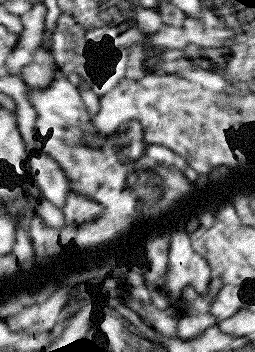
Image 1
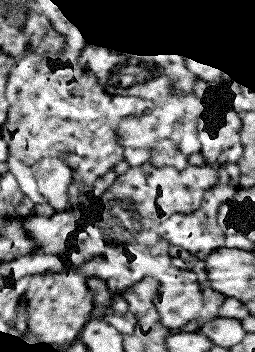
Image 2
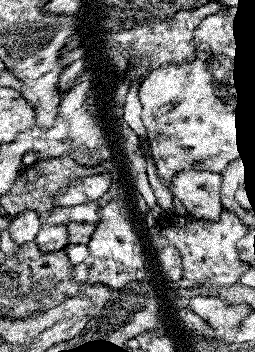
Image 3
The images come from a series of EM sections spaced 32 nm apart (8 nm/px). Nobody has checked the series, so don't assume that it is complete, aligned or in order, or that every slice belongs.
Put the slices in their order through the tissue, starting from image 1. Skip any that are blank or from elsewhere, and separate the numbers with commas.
1, 2, 3

